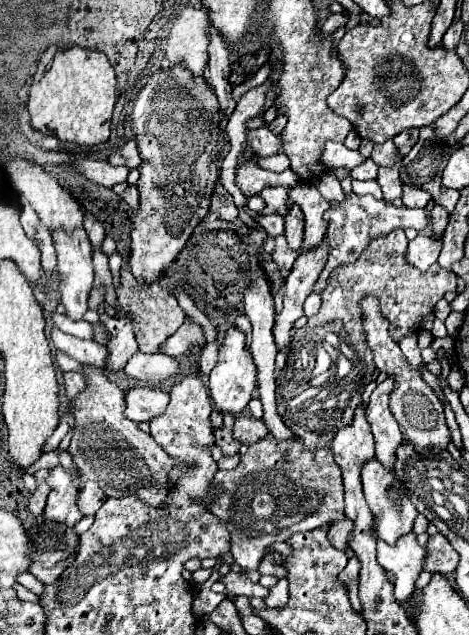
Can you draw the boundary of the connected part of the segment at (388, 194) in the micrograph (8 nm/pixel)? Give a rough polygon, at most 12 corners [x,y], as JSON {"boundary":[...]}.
{"boundary":[[401,156],[389,168],[379,168],[377,182],[383,200],[401,196]]}

